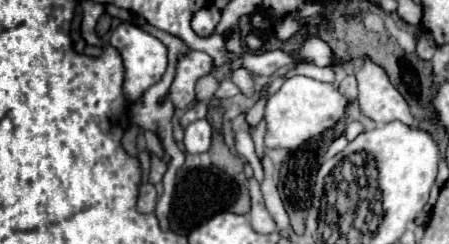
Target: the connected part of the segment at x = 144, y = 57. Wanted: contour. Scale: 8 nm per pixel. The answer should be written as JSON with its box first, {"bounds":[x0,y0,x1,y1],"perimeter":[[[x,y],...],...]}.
{"bounds":[111,22,167,100],"perimeter":[[[123,22],[111,32],[111,46],[115,46],[123,56],[123,64],[125,64],[123,90],[129,100],[137,100],[149,86],[161,80],[167,68],[167,48],[155,36],[151,36],[149,32],[145,32],[143,28],[131,22]]]}

